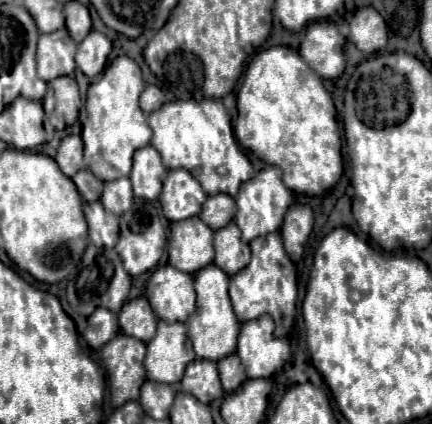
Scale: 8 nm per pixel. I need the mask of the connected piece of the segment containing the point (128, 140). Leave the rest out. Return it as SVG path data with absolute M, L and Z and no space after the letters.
M121 55L111 61L103 77L89 85L87 91L87 123L83 125L85 165L101 181L115 181L131 173L133 153L139 147L147 147L151 141L151 127L147 127L147 115L139 107L139 95L145 89L145 81L139 65Z

